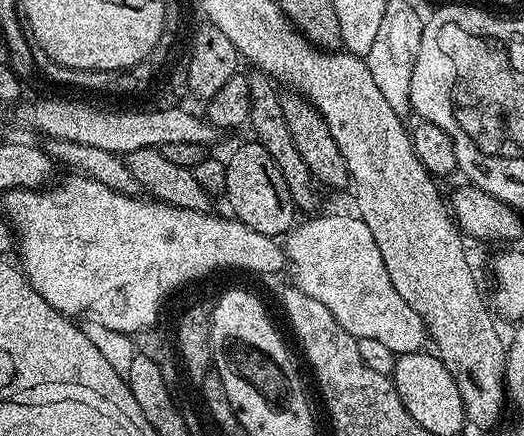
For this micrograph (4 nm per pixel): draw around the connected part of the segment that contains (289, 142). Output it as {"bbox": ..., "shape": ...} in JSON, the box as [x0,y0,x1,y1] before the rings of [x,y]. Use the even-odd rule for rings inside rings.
{"bbox":[246,69,320,211],"shape":[[[252,69],[250,73],[246,75],[251,93],[251,111],[247,121],[249,130],[255,133],[252,134],[254,141],[260,142],[265,148],[265,152],[269,152],[269,156],[273,156],[273,164],[277,164],[277,168],[281,168],[281,176],[285,176],[285,184],[289,184],[296,211],[318,211],[320,209],[320,207],[318,208],[319,198],[315,195],[317,183],[312,178],[305,160],[301,160],[301,152],[297,152],[297,144],[293,144],[293,136],[289,136],[289,124],[285,124],[283,98],[281,94],[278,94],[280,91],[277,89],[276,83],[268,78],[262,70]]]}

